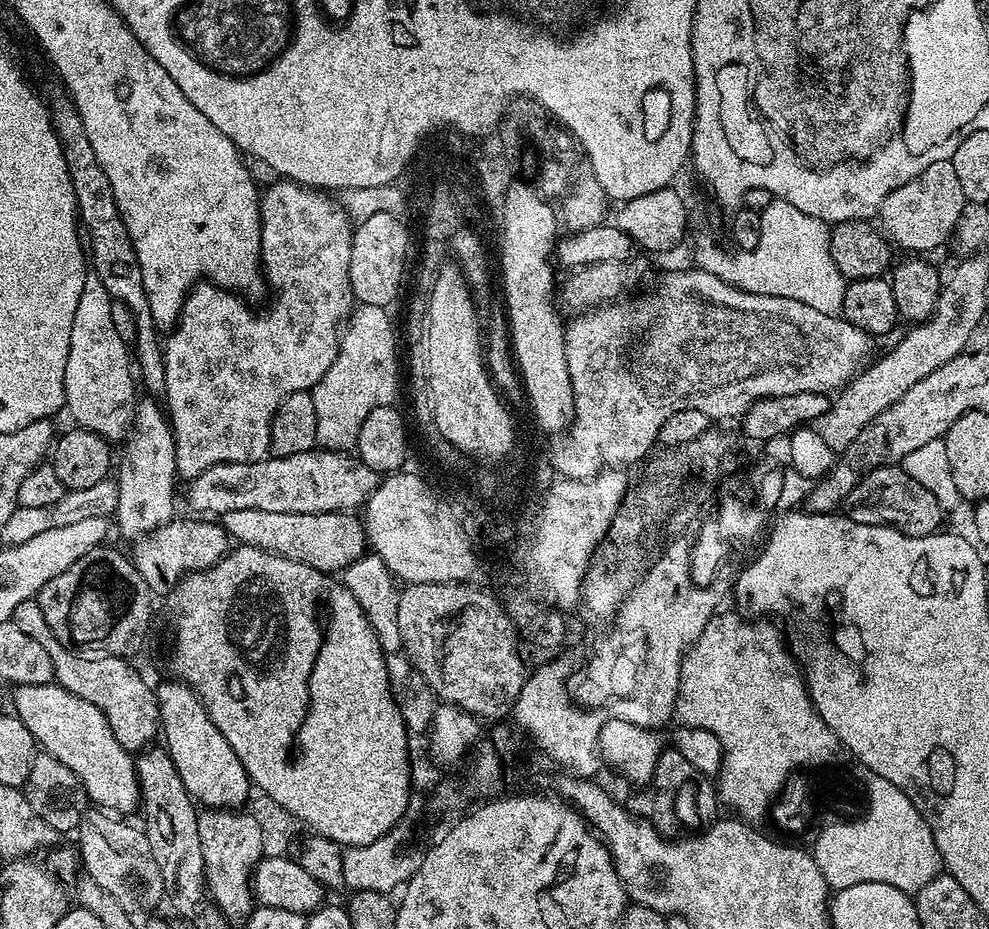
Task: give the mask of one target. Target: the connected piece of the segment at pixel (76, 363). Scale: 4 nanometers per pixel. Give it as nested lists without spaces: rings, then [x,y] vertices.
[[[89,269],[86,281],[83,282],[82,295],[78,300],[78,307],[74,312],[73,329],[70,330],[70,353],[66,360],[66,378],[64,379],[64,403],[66,412],[73,416],[79,427],[98,434],[109,442],[123,441],[132,431],[132,420],[136,417],[137,381],[134,379],[134,364],[130,355],[129,345],[122,342],[122,338],[115,329],[114,318],[111,317],[114,301],[106,290],[97,272]]]

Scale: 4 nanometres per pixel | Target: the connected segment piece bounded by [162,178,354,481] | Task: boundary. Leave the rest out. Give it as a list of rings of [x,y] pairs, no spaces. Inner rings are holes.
[[[283,178],[277,179],[275,182],[267,185],[263,189],[260,197],[260,263],[262,265],[262,271],[266,277],[266,284],[269,289],[276,288],[276,293],[272,296],[272,301],[268,304],[268,309],[265,312],[255,312],[251,308],[251,303],[245,302],[237,293],[229,292],[226,288],[220,288],[217,284],[211,282],[201,282],[196,285],[195,288],[189,292],[188,297],[184,300],[184,305],[180,311],[180,318],[176,321],[175,328],[171,329],[170,335],[172,336],[162,348],[162,359],[164,362],[164,391],[162,393],[163,399],[168,399],[166,403],[166,415],[172,425],[172,437],[176,443],[176,475],[183,478],[185,481],[193,480],[202,470],[206,470],[210,466],[215,464],[221,464],[222,462],[254,462],[255,460],[263,460],[269,455],[270,452],[270,426],[272,425],[272,419],[274,414],[280,408],[280,403],[283,402],[290,394],[295,392],[306,392],[313,389],[317,382],[322,378],[328,370],[330,370],[331,364],[334,362],[334,358],[338,354],[340,349],[340,337],[342,335],[342,322],[347,321],[348,317],[352,315],[352,309],[354,307],[354,297],[352,294],[352,287],[350,286],[350,246],[352,245],[352,234],[354,231],[353,221],[350,219],[343,203],[331,200],[329,193],[324,190],[317,190],[314,188],[305,188],[302,184],[293,184],[291,180],[285,180]]]

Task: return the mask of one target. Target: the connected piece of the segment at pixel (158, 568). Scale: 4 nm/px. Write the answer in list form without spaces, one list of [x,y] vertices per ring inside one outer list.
[[[173,518],[135,541],[133,548],[136,549],[130,552],[131,559],[138,574],[142,574],[146,586],[154,594],[168,593],[189,573],[214,567],[230,550],[230,537],[223,526],[208,518],[192,519],[196,520]]]

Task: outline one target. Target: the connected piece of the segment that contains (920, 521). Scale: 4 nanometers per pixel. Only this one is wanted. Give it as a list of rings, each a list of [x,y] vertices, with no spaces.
[[[887,464],[881,468],[870,470],[850,490],[844,499],[843,511],[854,522],[863,524],[887,524],[889,528],[896,528],[906,536],[926,536],[941,527],[940,519],[946,516],[938,498],[921,486],[902,466]]]

